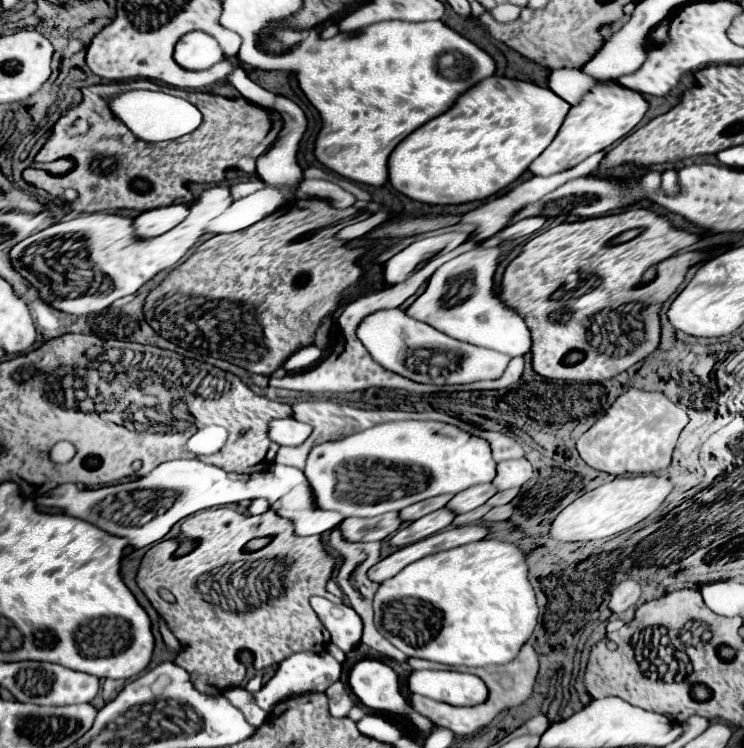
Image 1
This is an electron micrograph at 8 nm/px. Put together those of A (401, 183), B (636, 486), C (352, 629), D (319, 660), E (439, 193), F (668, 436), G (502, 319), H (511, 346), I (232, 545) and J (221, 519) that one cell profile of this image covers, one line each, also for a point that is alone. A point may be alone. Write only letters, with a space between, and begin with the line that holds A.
A E
B
C
D
F
G H
I J

